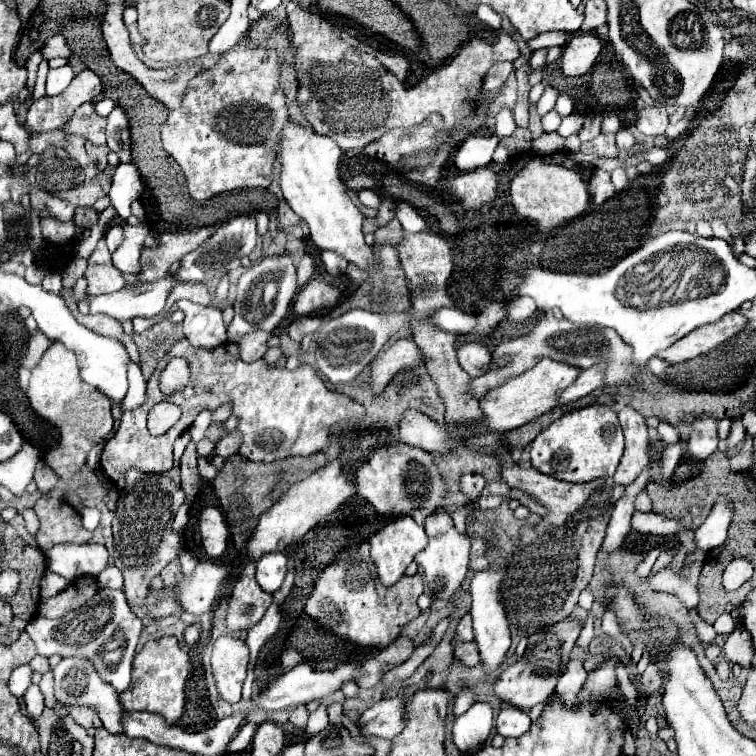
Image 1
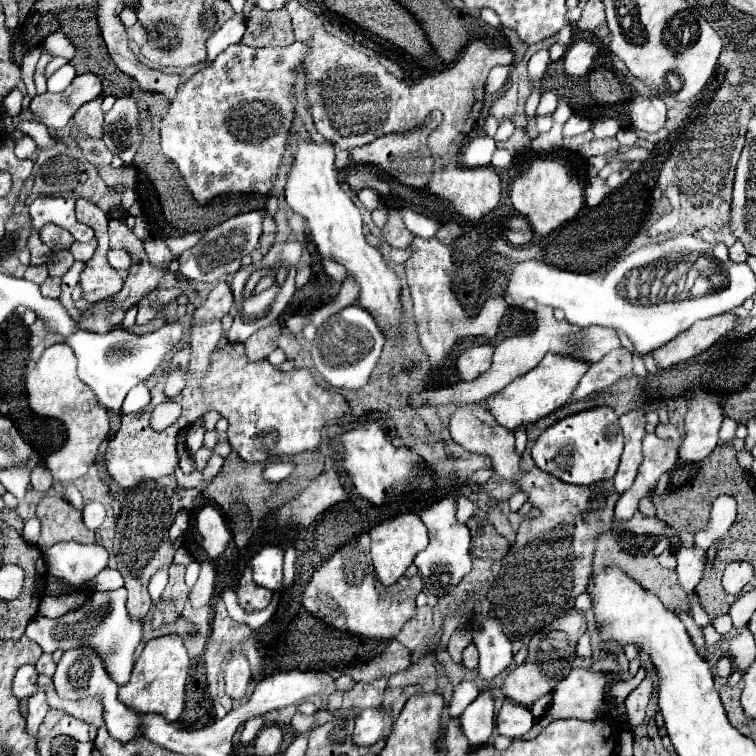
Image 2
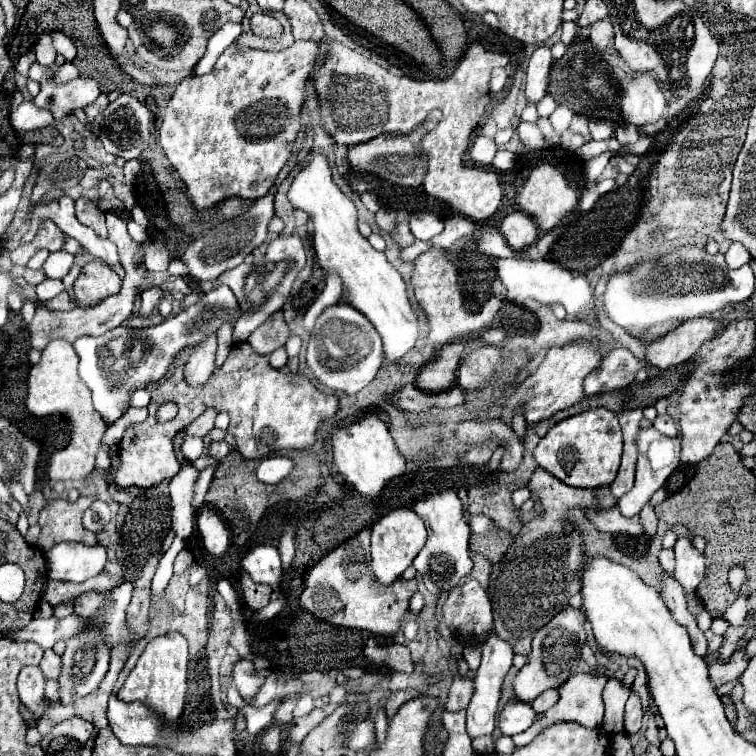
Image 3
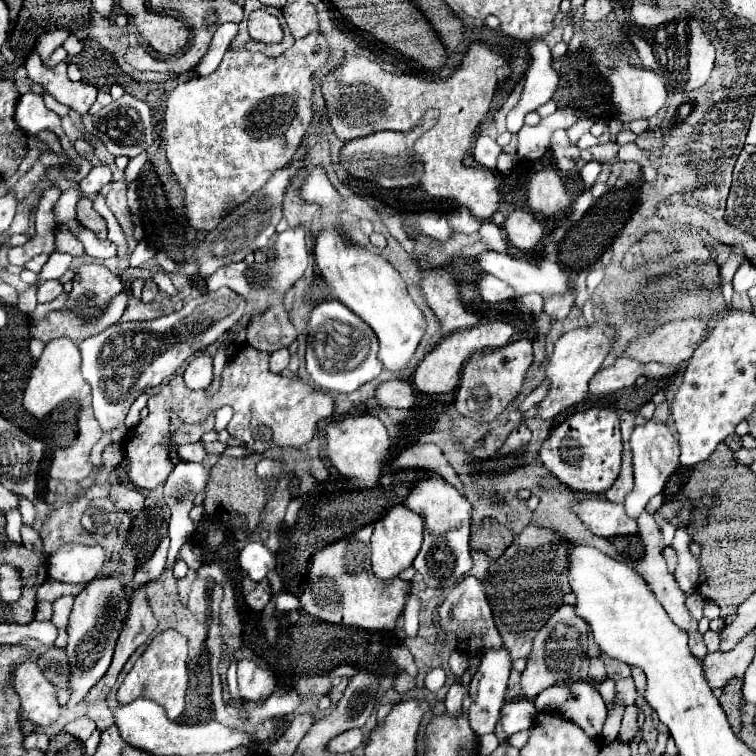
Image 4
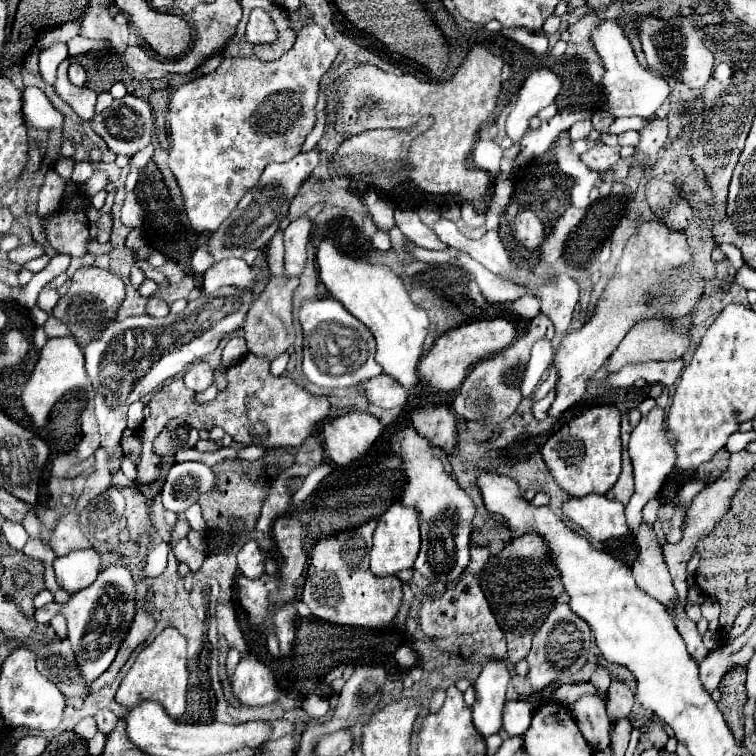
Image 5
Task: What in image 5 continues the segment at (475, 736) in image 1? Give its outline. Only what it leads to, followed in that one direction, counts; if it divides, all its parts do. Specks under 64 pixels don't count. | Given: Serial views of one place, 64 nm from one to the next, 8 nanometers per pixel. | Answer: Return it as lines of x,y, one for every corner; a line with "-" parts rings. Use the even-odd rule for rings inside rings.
490,658
484,662
480,676
472,684
476,692
472,722
482,736
492,736
502,728
502,706
506,702
508,680
508,662
502,658

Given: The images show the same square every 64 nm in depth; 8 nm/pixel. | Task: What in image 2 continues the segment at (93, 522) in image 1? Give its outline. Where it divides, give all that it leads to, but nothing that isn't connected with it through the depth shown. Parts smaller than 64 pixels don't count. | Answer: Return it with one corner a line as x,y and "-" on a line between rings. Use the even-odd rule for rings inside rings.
94,502
84,506
84,524
88,530
98,530
104,518
106,518
106,508
102,504

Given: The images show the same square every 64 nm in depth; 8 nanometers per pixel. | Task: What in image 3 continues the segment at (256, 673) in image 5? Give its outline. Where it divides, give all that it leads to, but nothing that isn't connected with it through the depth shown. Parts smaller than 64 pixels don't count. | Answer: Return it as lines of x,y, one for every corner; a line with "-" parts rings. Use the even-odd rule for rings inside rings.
238,660
234,664
232,680
242,698
252,698
256,694
256,688
260,688
262,684
262,678
254,674
254,664
250,660

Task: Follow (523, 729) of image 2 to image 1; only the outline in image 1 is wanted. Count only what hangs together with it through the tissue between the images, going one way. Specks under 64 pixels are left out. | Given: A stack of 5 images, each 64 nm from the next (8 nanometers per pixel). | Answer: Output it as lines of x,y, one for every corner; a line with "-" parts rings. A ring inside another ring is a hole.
502,708
502,712
496,718
496,730
504,738
522,736
528,728
530,728
530,718
524,710
518,708

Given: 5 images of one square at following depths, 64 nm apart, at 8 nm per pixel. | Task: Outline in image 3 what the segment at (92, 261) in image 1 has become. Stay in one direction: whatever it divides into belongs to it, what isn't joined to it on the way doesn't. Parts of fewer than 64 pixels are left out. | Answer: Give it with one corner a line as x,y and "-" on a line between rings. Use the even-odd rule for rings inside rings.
102,260
88,262
74,282
78,306
92,306
112,294
118,294
122,278

